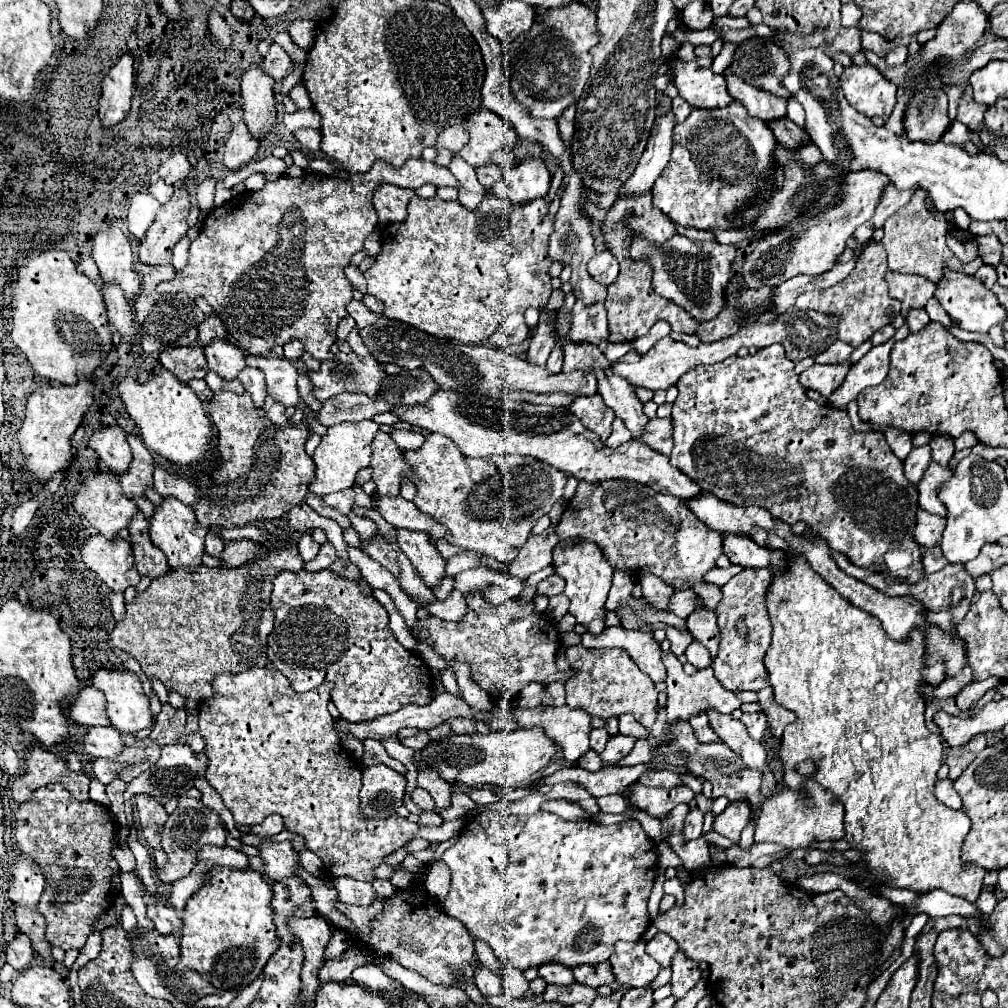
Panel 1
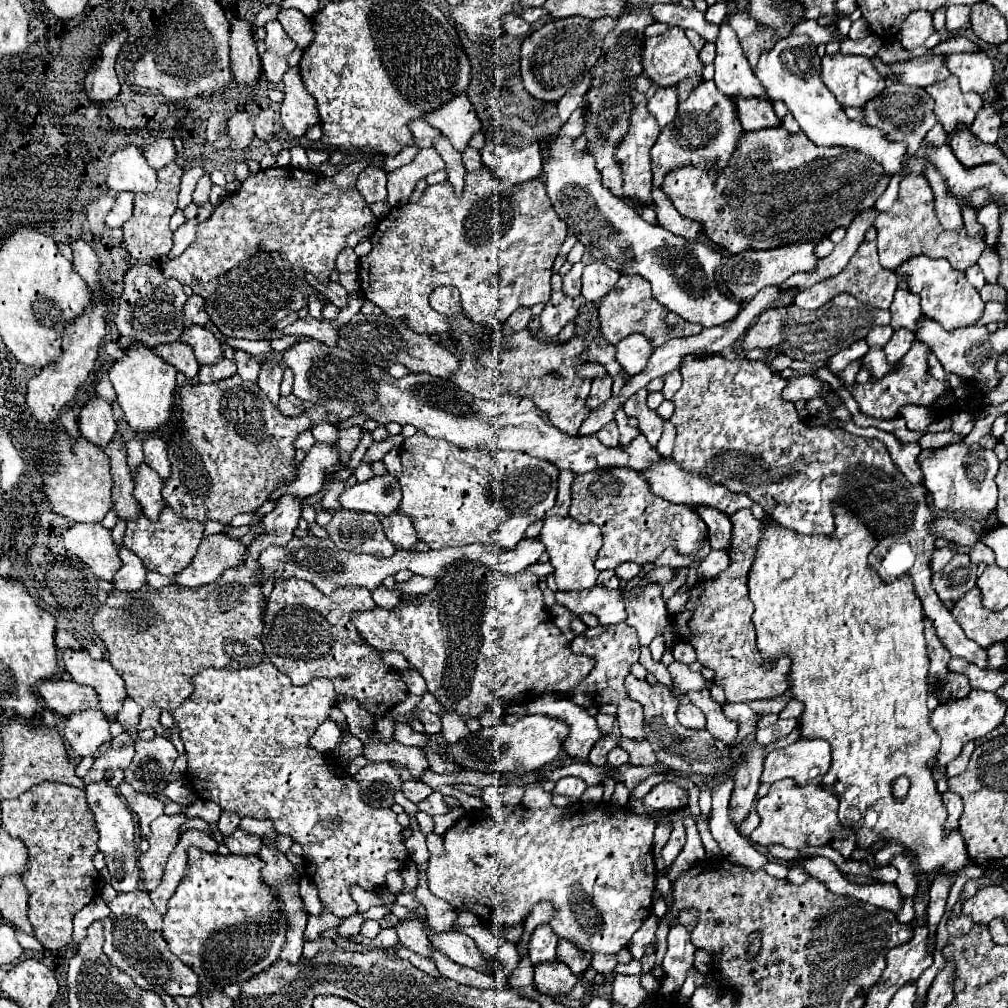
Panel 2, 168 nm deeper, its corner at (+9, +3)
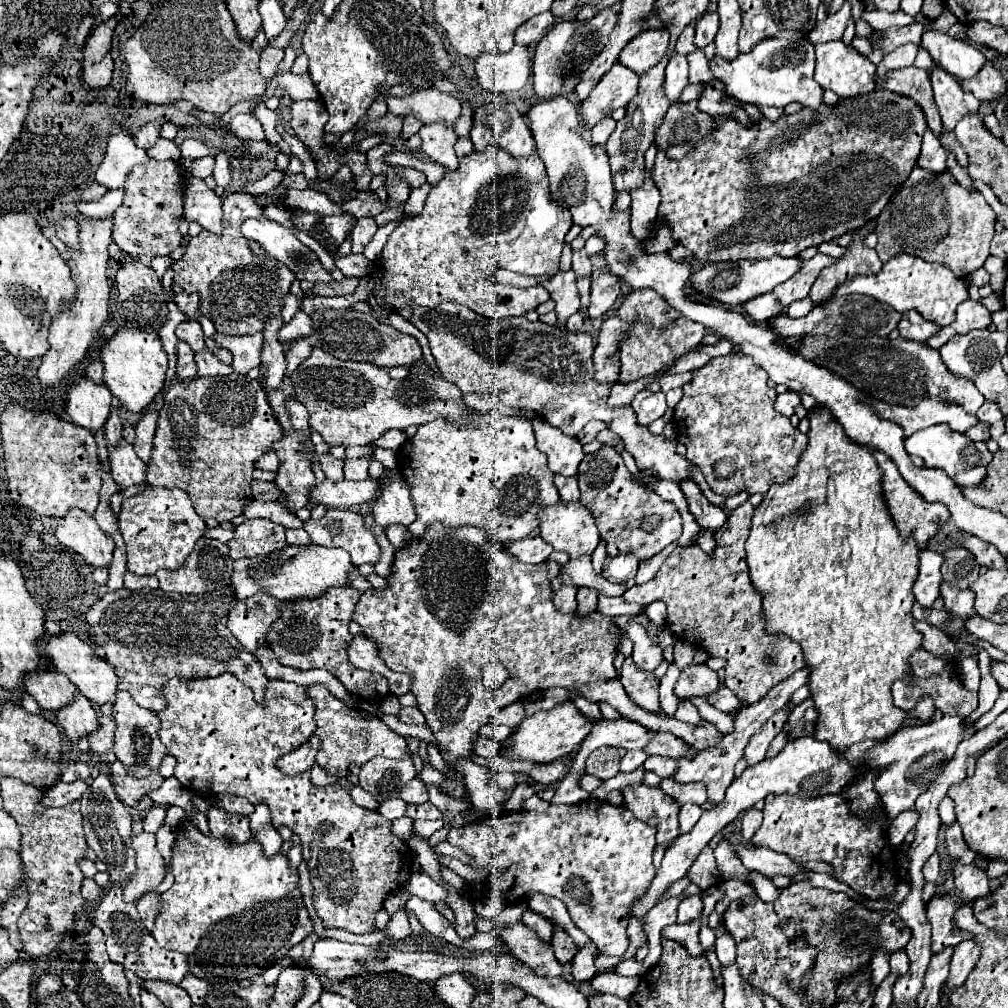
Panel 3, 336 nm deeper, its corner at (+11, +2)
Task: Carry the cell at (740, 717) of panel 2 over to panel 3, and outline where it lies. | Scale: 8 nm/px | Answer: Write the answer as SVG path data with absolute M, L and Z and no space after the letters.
M720 686L710 698L706 698L714 708L718 708L718 710L722 710L722 712L730 712L730 710L736 710L738 706L740 706L740 702L738 702L738 698L736 698L736 694L732 694L732 690L730 688L726 688L726 686Z

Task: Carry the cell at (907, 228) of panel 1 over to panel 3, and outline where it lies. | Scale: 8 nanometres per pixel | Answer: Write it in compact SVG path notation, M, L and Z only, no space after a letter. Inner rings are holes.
M916 166L878 216L876 252L882 262L888 262L900 252L906 252L926 262L940 262L948 266L954 276L966 278L974 270L982 268L982 264L990 256L994 224L996 214L986 204L980 192L972 188L962 188L950 172L938 174ZM942 222L950 222L950 230L944 238Z

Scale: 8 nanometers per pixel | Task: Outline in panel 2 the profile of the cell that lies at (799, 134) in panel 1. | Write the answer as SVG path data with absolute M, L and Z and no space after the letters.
M738 97L738 119L742 121L742 127L746 131L758 131L780 125L780 119L776 117L772 105L766 105L766 101L742 101L742 97Z

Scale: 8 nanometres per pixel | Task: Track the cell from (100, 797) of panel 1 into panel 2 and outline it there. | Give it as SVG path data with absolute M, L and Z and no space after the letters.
M108 781L86 785L86 801L94 813L96 831L98 831L98 849L106 853L108 871L112 875L112 887L116 891L138 891L140 889L140 869L138 869L138 849L134 835L134 819L126 809L124 801L110 787Z

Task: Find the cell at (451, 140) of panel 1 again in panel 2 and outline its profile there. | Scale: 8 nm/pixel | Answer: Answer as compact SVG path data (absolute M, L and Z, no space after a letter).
M414 119L414 121L410 123L410 131L414 133L416 145L418 145L420 149L424 149L424 147L432 147L434 141L442 135L436 127L432 127L430 123L426 123L424 119Z

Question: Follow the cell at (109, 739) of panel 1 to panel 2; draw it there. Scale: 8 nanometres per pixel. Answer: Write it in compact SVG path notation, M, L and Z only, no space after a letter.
M84 709L68 717L64 737L76 755L92 757L98 747L112 739L108 725L110 721L100 709Z

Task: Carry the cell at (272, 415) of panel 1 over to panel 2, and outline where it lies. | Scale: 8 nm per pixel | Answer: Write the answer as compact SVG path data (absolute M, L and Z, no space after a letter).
M274 361L262 363L262 371L258 375L258 387L274 405L278 405L280 399L280 381L282 381L282 367Z

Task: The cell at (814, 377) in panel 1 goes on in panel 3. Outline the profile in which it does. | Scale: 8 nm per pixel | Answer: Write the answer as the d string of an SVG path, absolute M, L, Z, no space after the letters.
M784 392L784 394L778 394L776 398L776 404L774 408L784 414L784 416L792 416L792 412L796 410L796 406L800 406L800 396L796 392Z

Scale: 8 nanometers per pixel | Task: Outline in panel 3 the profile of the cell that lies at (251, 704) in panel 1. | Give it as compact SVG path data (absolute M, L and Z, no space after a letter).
M230 672L202 680L172 678L162 686L160 692L166 698L166 708L156 712L160 718L158 736L166 746L166 754L176 758L174 776L180 780L180 784L188 792L200 792L204 796L210 792L236 794L248 798L254 806L268 802L272 826L288 826L302 842L302 856L308 864L314 886L314 910L324 928L342 928L352 934L368 934L378 930L374 924L374 914L382 908L392 890L402 888L408 882L412 854L408 852L408 846L404 848L404 842L392 834L390 822L380 812L356 806L350 792L340 784L316 788L310 782L310 772L286 776L276 770L274 760L280 758L280 754L300 748L314 730L314 702L306 696L306 686L270 680L266 690L266 706L260 706L254 700L252 690Z

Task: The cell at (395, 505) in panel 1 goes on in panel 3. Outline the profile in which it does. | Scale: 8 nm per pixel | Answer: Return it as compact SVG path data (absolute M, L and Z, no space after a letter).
M326 478L324 482L312 486L312 490L308 492L308 504L314 504L314 506L322 504L326 508L348 508L348 506L370 502L372 498L376 498L378 490L380 490L380 484L372 480L332 482Z

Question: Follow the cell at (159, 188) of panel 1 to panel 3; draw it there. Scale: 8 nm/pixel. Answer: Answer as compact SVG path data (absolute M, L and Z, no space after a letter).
M124 132L114 134L108 140L102 164L96 170L96 182L104 184L108 190L122 188L132 166L142 164L146 160L148 160L146 150L138 148L130 134Z

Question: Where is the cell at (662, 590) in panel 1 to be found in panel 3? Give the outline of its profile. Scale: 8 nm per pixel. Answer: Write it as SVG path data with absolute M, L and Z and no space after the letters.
M618 554L618 556L608 556L602 574L610 582L630 582L636 576L640 560L634 554Z

